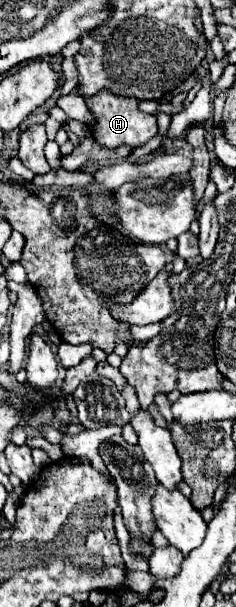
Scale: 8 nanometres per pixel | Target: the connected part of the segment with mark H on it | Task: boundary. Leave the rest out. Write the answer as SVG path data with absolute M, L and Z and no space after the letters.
M100 91L98 95L86 99L86 105L98 117L98 121L94 125L90 125L90 131L92 131L94 139L104 147L110 147L110 149L114 149L118 145L140 147L140 145L144 145L146 141L150 141L158 133L156 117L138 111L138 99L116 97L116 95L110 95L108 91Z

